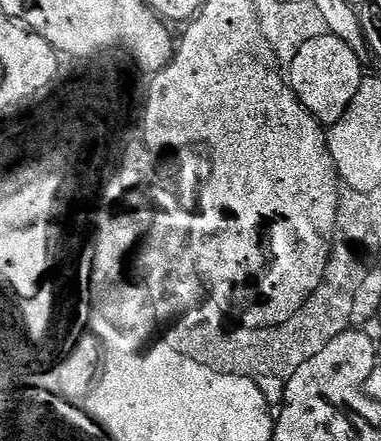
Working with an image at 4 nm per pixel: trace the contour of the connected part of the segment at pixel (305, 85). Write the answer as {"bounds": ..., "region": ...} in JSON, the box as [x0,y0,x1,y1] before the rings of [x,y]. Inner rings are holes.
{"bounds":[287,34,365,128],"region":[[[322,34],[304,39],[301,53],[288,65],[287,77],[296,101],[324,127],[330,128],[341,120],[365,77],[360,53],[341,42],[341,38]]]}

